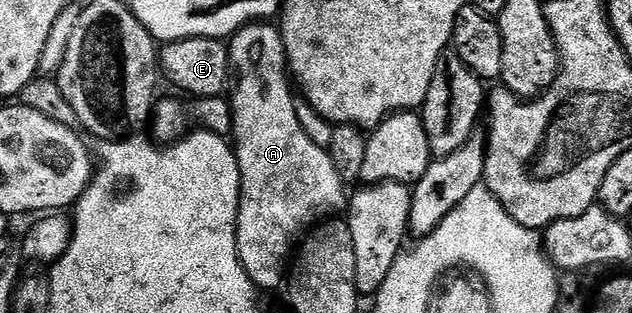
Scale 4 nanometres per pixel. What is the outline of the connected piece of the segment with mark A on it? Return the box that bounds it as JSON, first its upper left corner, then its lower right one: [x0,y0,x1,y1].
[227,23,346,290]

